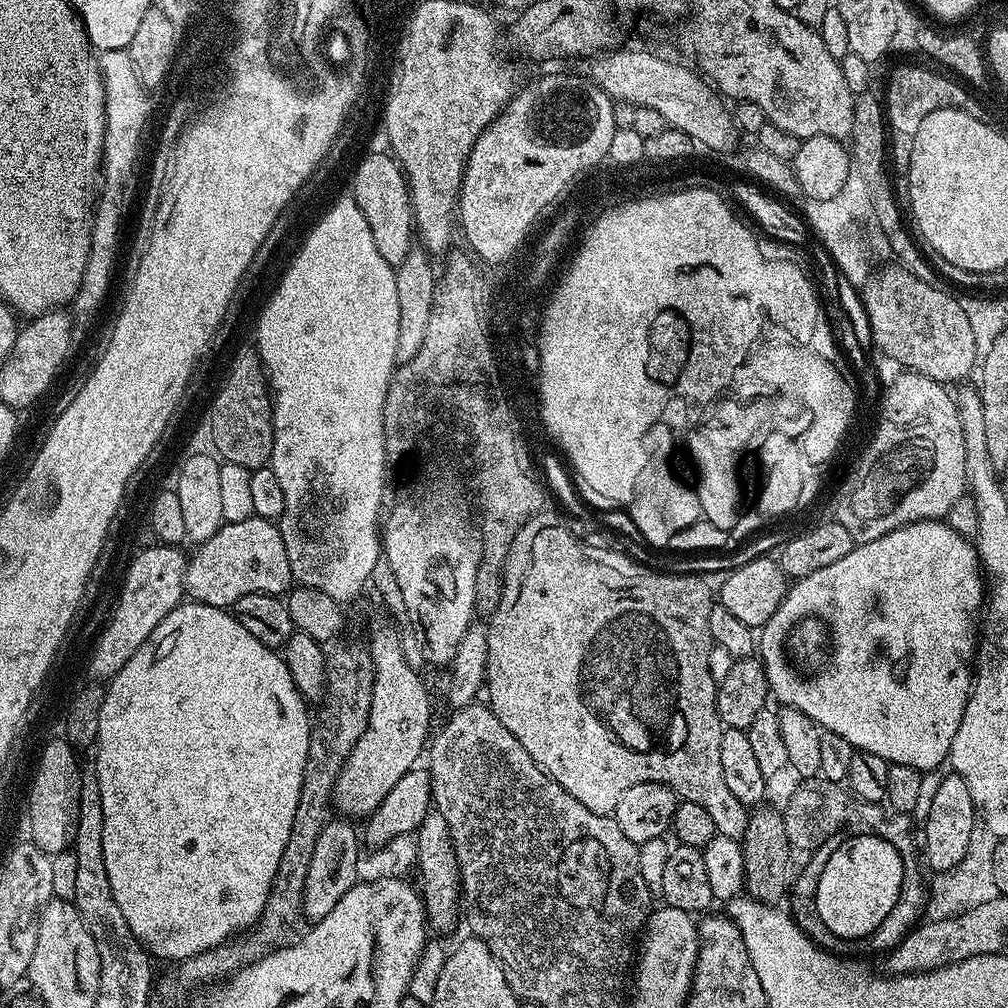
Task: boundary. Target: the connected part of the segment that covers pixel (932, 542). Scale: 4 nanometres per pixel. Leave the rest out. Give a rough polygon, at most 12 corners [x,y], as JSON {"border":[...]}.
{"border":[[916,520],[795,581],[768,691],[939,769],[972,692],[975,543]]}

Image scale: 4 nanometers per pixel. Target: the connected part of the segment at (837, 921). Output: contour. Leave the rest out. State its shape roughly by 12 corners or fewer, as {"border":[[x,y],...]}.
{"border":[[852,834],[818,878],[842,940],[878,926],[902,885],[898,850]]}

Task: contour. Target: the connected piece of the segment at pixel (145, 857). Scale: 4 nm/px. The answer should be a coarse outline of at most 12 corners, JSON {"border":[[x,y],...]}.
{"border":[[181,602],[107,681],[114,902],[157,961],[260,919],[312,733]]}

